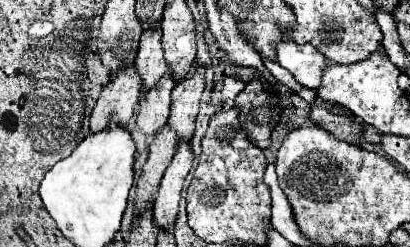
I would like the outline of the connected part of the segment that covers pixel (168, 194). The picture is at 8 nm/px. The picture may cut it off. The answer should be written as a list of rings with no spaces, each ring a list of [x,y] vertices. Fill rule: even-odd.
[[[180,141],[176,155],[162,177],[160,189],[158,189],[156,199],[154,199],[154,221],[158,227],[168,229],[174,225],[176,215],[178,215],[180,193],[182,193],[186,175],[192,169],[192,161],[194,161],[194,151],[192,151],[190,143]]]

